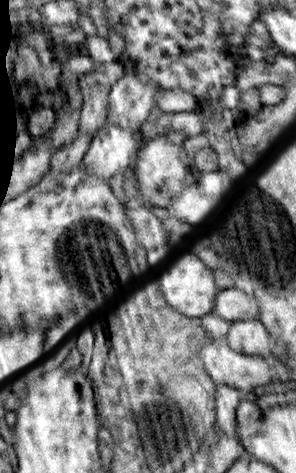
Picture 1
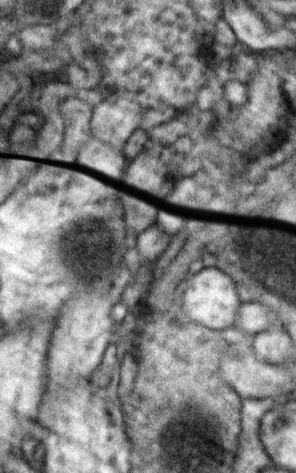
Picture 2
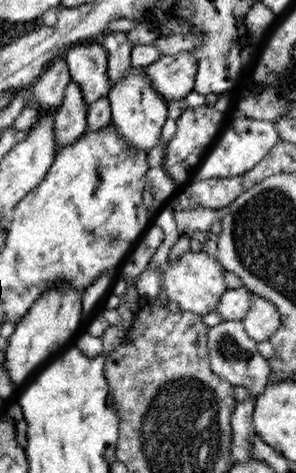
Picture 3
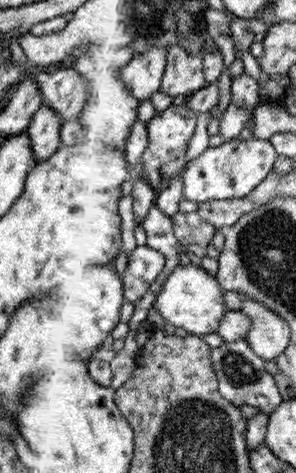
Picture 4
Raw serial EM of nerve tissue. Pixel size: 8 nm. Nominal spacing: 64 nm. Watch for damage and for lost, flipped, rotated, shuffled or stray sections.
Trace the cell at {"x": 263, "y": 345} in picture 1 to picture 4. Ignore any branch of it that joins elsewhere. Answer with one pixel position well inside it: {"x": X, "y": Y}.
{"x": 270, "y": 336}

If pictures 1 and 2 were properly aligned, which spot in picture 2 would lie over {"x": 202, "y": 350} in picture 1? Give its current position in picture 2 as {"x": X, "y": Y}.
{"x": 226, "y": 362}

